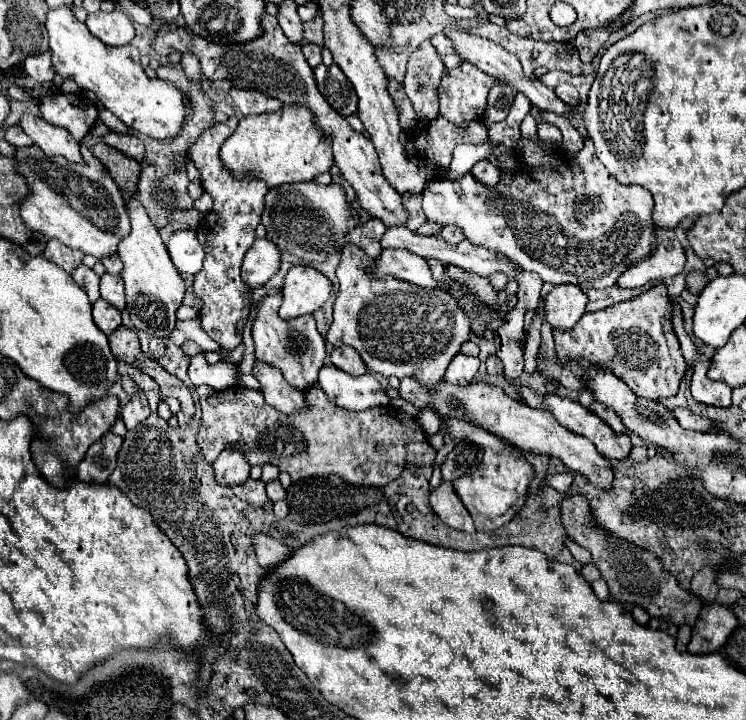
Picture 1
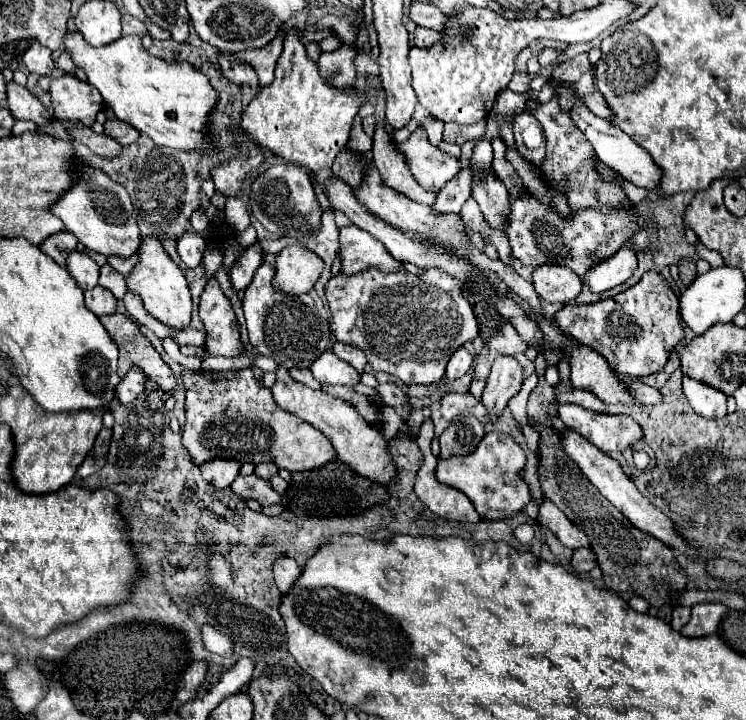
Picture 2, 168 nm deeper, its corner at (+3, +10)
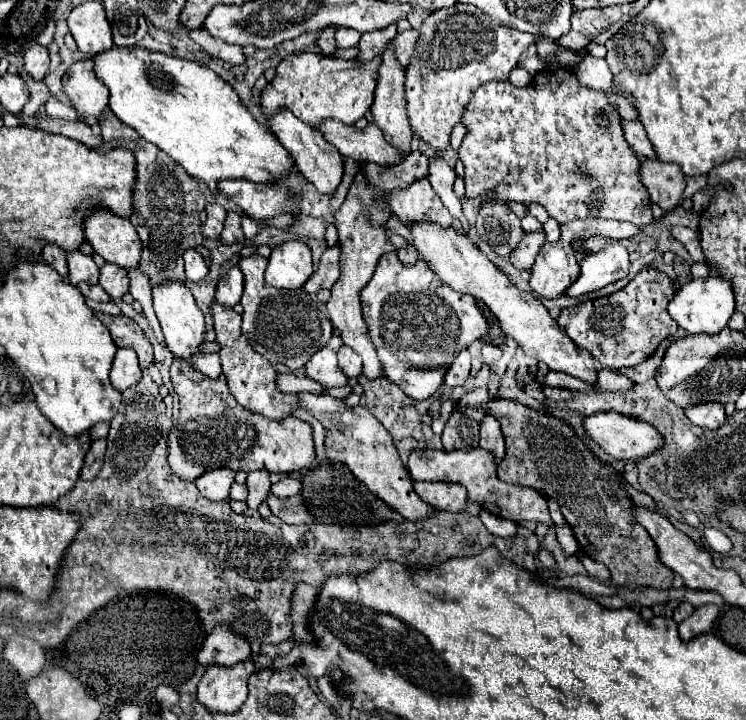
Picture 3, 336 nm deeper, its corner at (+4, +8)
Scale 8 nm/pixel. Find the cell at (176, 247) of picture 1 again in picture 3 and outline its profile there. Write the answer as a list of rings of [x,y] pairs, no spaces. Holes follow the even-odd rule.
[[[194,248],[184,252],[184,266],[186,266],[186,278],[188,280],[198,282],[198,280],[204,280],[208,274],[208,266],[206,266],[204,258]]]

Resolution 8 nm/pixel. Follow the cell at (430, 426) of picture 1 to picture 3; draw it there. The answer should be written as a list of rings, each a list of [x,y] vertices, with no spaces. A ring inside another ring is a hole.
[[[414,482],[416,494],[436,510],[446,512],[462,512],[470,508],[470,498],[466,488],[460,484],[448,482]]]

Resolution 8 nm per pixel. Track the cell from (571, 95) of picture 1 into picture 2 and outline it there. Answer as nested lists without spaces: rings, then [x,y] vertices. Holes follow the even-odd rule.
[[[595,90],[591,96],[587,96],[583,100],[583,104],[599,118],[605,118],[605,120],[613,120],[613,110],[607,106],[603,94],[599,94],[599,90]]]

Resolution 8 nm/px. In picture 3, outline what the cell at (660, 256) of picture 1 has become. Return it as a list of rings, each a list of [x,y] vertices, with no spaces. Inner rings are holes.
[[[616,242],[602,252],[586,254],[580,270],[580,278],[566,292],[568,296],[582,296],[622,280],[630,270],[628,250],[620,242]]]

